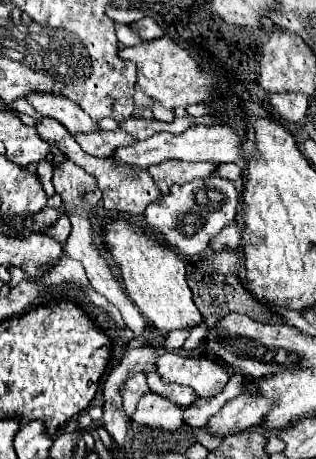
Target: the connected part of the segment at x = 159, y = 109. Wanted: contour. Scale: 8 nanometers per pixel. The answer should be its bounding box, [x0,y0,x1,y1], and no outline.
[152,101,174,122]

